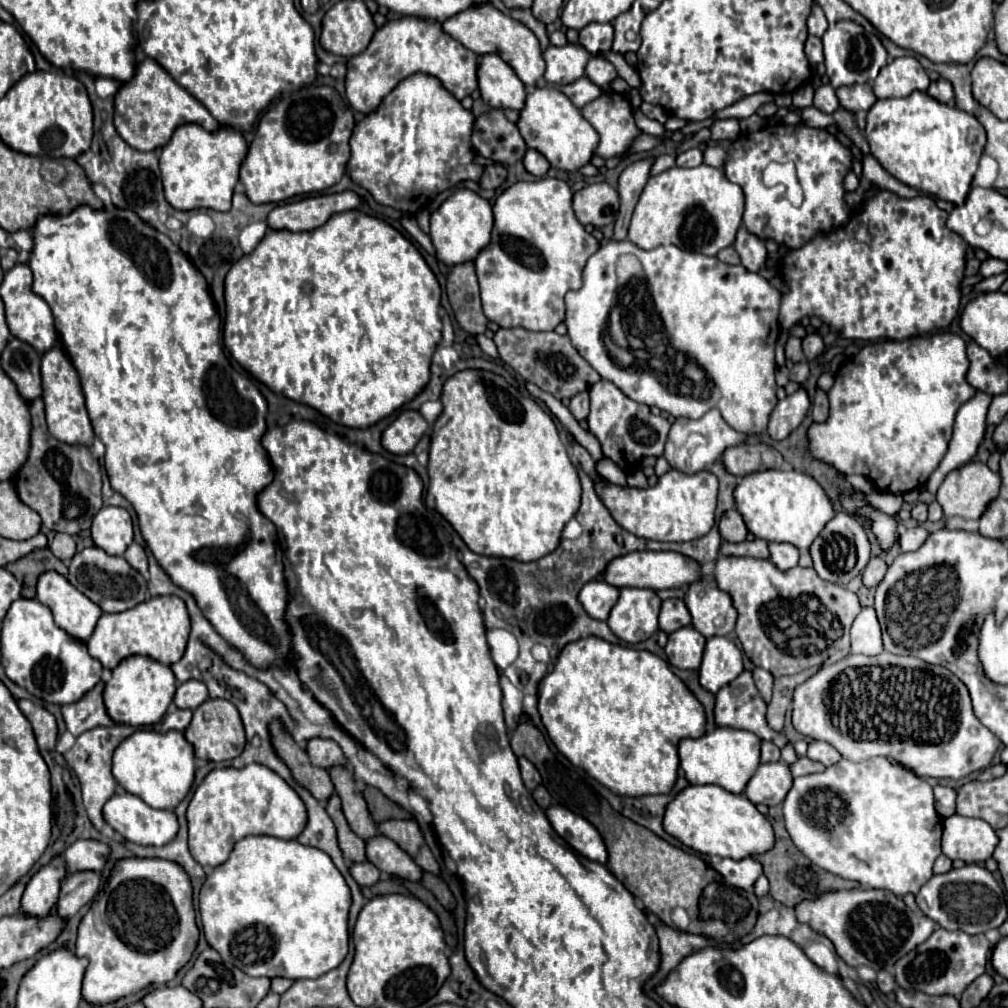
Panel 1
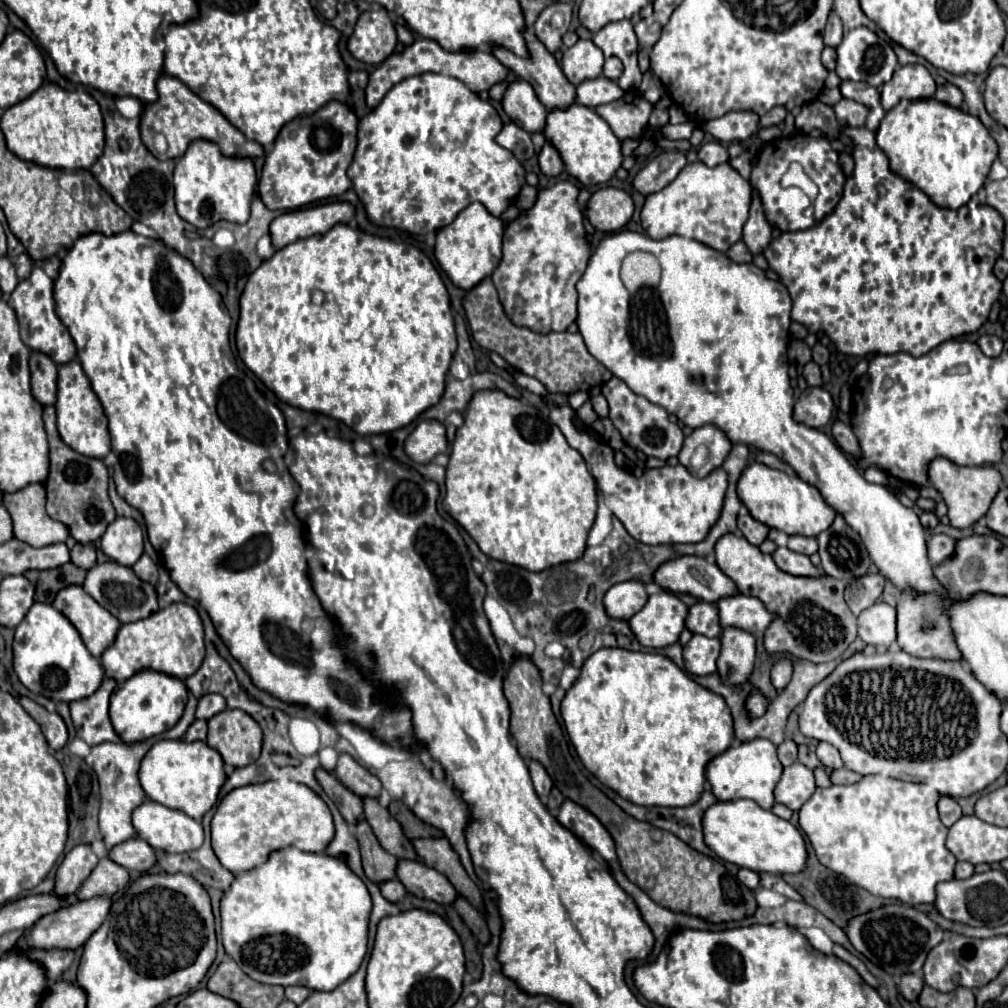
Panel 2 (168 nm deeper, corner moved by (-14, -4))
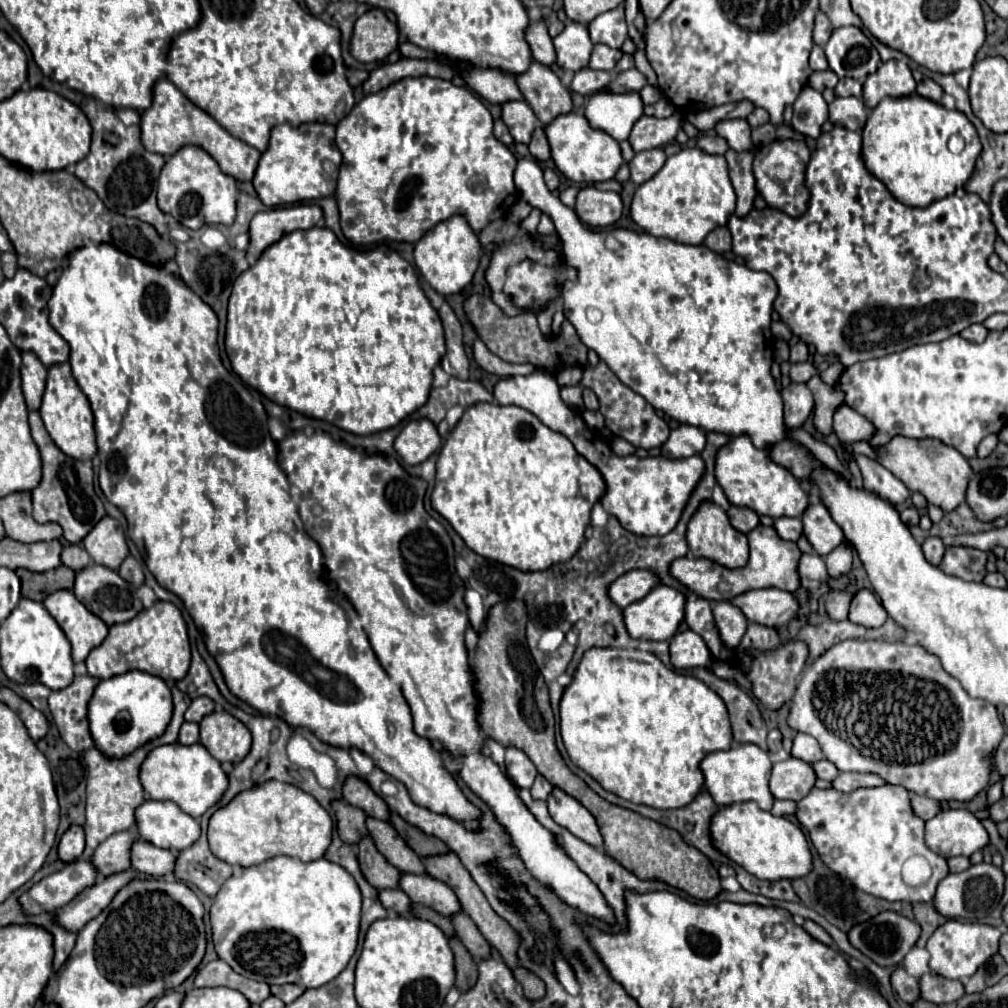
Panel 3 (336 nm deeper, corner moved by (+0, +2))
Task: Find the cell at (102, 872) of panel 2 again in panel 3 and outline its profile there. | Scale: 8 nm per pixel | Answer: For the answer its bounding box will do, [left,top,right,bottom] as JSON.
[90,832,134,878]

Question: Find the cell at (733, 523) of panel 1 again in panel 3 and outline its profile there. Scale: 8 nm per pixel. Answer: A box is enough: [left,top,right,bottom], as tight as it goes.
[728,506,760,534]

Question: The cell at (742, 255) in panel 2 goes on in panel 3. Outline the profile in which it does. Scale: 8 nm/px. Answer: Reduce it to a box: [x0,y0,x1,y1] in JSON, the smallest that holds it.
[704,226,732,254]

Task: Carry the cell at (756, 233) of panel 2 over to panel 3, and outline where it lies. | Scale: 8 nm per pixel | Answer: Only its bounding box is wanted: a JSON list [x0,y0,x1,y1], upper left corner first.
[724,150,756,216]

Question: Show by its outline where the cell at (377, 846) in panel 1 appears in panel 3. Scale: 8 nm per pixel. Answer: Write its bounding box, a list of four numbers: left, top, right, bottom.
[398,872,460,916]

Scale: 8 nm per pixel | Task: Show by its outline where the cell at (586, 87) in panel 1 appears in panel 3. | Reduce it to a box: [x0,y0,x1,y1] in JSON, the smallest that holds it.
[570,68,612,96]

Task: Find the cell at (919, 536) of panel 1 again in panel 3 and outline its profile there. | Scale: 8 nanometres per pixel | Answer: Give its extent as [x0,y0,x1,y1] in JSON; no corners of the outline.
[922,536,944,566]

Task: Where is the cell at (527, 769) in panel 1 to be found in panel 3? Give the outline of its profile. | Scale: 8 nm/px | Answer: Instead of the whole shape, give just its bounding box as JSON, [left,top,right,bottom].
[506,748,536,788]

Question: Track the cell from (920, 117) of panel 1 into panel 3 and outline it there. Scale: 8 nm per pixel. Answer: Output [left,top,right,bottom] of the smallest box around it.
[862,94,980,206]

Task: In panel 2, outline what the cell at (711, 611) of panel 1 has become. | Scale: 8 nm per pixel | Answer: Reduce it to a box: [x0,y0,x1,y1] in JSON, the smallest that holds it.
[718,594,776,634]

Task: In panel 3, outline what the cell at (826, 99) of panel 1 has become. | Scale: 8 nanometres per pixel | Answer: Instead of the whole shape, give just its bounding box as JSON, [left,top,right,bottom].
[828,96,866,130]

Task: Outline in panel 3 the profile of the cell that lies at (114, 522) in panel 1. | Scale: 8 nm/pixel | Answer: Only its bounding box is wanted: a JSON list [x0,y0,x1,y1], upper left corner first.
[84,516,128,570]

